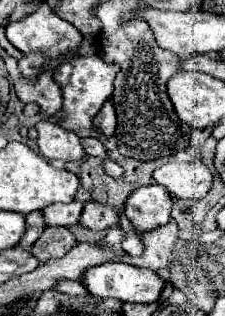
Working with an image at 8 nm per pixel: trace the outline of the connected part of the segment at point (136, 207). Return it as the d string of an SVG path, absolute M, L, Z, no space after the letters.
M159 184L137 188L125 200L125 216L131 220L137 232L149 232L165 226L171 220L173 200Z

